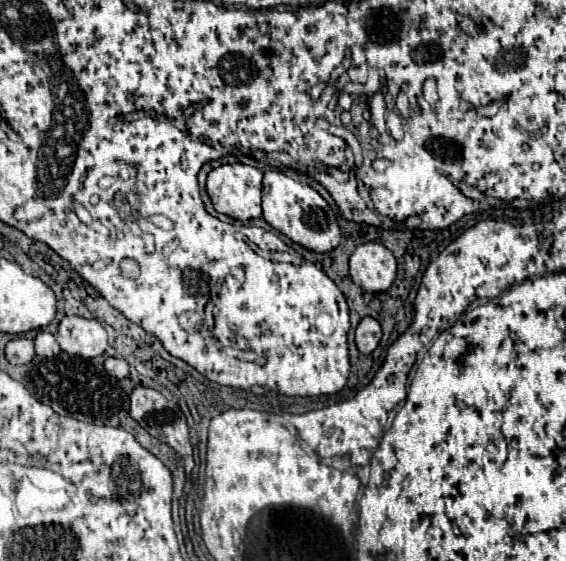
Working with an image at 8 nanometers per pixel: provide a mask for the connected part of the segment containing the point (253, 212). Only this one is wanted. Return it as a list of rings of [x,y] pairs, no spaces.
[[[231,163],[231,165],[219,165],[207,175],[207,193],[213,201],[213,207],[217,213],[223,213],[227,217],[249,221],[261,217],[261,179],[263,171],[255,169],[251,165],[243,163]]]

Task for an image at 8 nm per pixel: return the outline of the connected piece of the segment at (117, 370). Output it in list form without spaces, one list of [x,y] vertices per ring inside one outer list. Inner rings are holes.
[[[109,357],[105,361],[105,369],[111,377],[117,377],[117,379],[125,379],[129,377],[129,365],[125,359],[115,359],[115,357]]]

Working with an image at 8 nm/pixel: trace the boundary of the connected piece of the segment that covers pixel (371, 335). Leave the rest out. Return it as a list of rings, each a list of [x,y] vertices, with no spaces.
[[[373,317],[361,319],[357,331],[355,331],[355,341],[357,349],[365,355],[369,355],[381,341],[381,325]]]

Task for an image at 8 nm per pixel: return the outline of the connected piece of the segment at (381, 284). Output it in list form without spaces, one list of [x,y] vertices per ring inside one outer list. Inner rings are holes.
[[[363,243],[359,245],[349,259],[351,279],[355,285],[369,293],[387,291],[395,279],[397,263],[389,249],[381,243]]]

